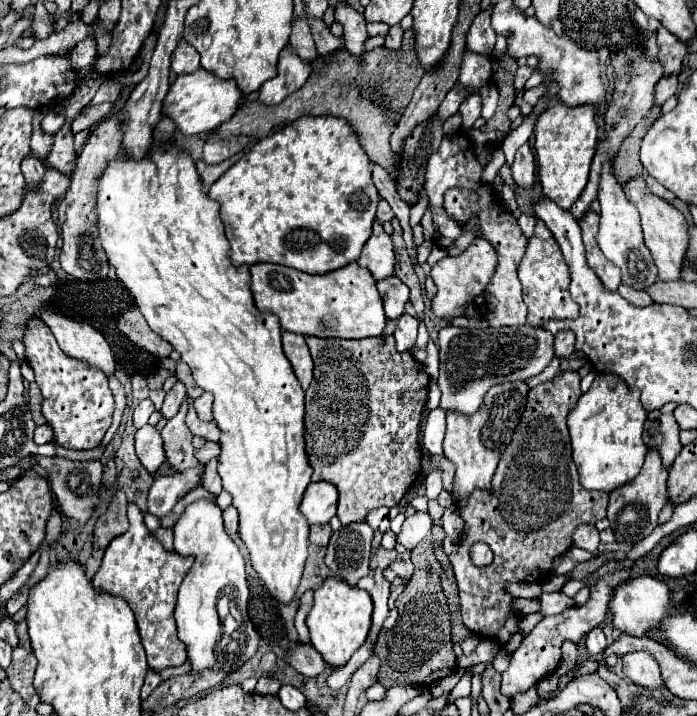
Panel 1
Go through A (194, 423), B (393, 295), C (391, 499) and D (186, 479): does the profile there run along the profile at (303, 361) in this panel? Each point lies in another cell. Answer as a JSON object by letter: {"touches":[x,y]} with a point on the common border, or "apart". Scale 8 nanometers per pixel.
{"A":"apart","B":"apart","C":{"touches":[312,362]},"D":"apart"}

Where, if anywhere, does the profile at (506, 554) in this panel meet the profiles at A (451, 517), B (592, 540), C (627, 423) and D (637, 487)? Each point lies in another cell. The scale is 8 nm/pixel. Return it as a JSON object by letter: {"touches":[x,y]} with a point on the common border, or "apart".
{"A":{"touches":[460,519]},"B":{"touches":[577,528]},"C":{"touches":[571,452]},"D":{"touches":[607,505]}}

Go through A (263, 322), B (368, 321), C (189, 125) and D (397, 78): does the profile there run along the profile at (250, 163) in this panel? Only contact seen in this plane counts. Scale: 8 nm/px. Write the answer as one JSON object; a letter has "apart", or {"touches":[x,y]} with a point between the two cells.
{"A":{"touches":[224,231]},"B":{"touches":[300,270]},"C":"apart","D":{"touches":[346,121]}}

